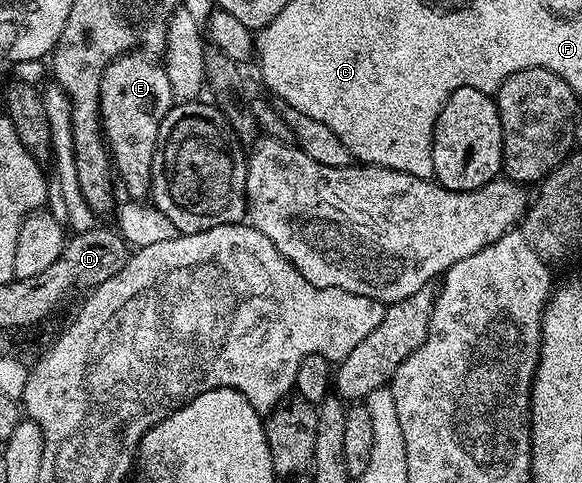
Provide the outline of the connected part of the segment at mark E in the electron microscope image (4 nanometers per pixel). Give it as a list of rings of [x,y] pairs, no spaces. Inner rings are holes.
[[[139,51],[126,52],[106,66],[100,83],[100,122],[114,172],[133,201],[143,201],[152,190],[152,162],[162,118],[172,109],[174,97],[168,69]]]

